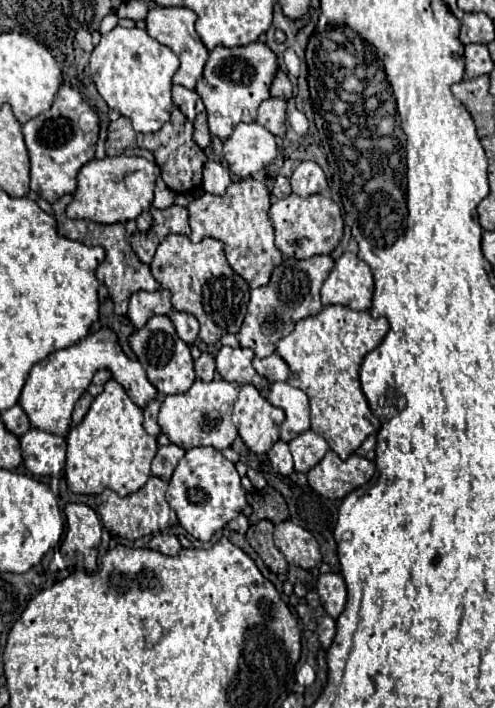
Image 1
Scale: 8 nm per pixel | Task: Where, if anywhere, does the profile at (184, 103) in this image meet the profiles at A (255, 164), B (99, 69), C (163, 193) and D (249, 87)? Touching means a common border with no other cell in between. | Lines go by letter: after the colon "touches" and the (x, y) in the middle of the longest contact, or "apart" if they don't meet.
A: apart
B: touches (171, 96)
C: apart
D: touches (200, 99)

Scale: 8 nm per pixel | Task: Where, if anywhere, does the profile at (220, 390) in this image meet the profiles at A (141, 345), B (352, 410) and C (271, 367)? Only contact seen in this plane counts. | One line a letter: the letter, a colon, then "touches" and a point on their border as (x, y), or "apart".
A: touches (180, 392)
B: apart
C: apart

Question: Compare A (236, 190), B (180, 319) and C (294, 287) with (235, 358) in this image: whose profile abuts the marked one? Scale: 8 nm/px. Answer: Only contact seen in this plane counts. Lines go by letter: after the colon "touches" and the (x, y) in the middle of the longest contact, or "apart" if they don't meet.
A: apart
B: apart
C: touches (249, 348)

